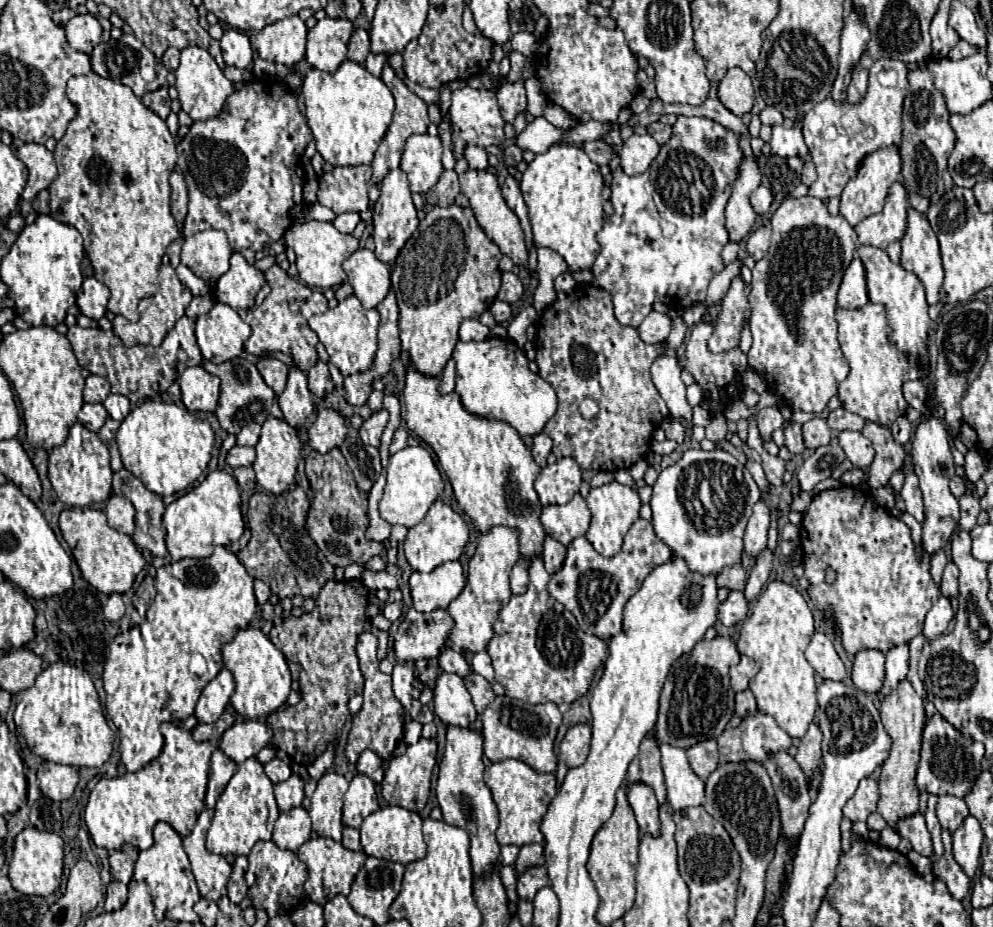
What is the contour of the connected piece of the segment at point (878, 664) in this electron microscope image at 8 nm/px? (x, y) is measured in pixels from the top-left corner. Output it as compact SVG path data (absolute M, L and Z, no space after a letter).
M863 650L853 662L853 682L863 692L877 694L885 680L885 654L879 650Z

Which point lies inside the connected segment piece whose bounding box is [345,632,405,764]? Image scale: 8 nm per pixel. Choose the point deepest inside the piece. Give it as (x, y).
(378, 726)

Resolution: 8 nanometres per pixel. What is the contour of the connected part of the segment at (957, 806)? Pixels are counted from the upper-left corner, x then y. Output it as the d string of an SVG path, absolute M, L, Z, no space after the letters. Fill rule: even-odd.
M945 794L937 802L937 818L939 818L941 826L947 828L949 832L955 832L967 818L967 814L969 814L969 808L963 798Z

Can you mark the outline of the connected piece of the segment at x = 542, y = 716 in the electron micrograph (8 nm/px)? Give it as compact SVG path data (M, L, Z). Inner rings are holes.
M497 696L481 714L481 722L483 722L485 756L491 762L515 758L515 760L525 762L539 774L555 772L557 756L553 750L553 742L557 736L557 728L561 724L561 712L555 704L547 702L547 704L533 706L509 696Z

